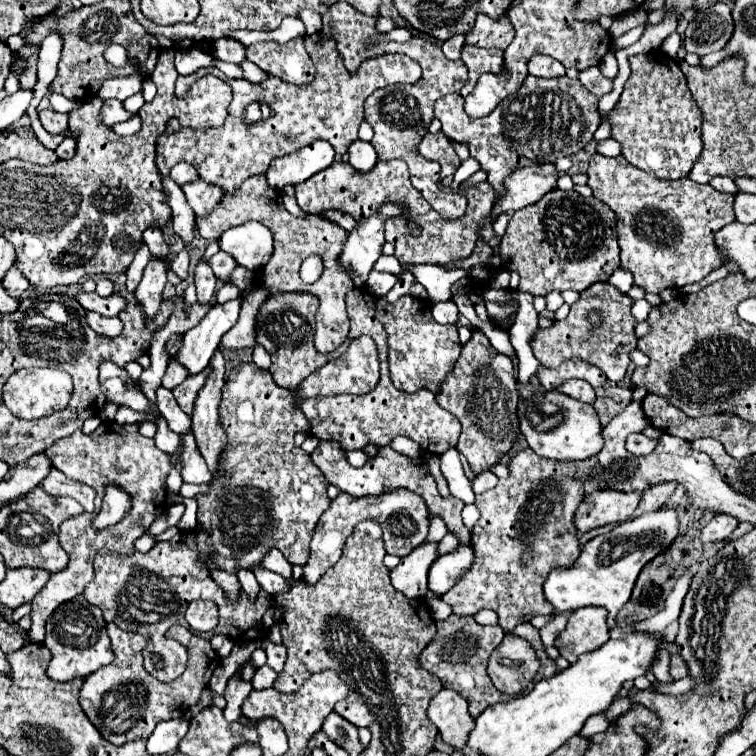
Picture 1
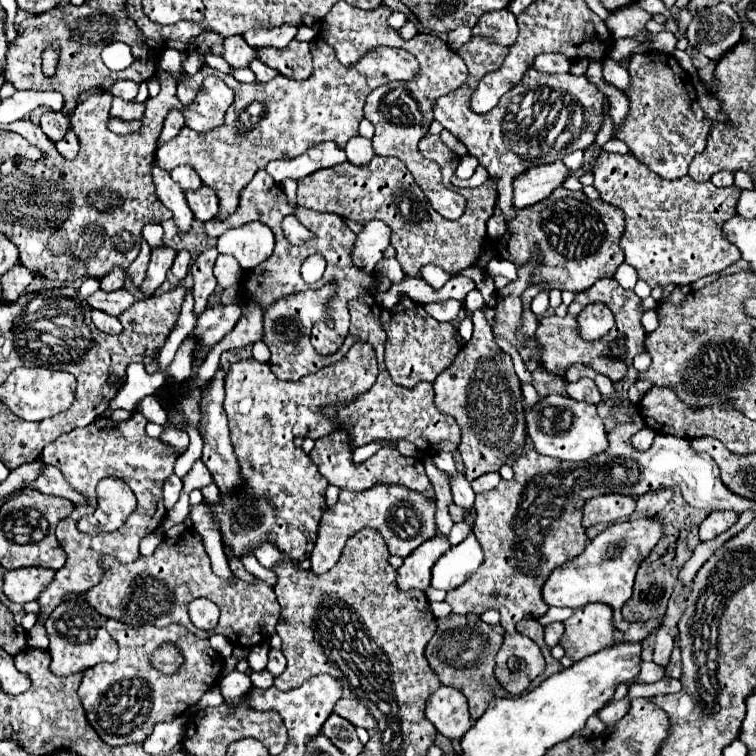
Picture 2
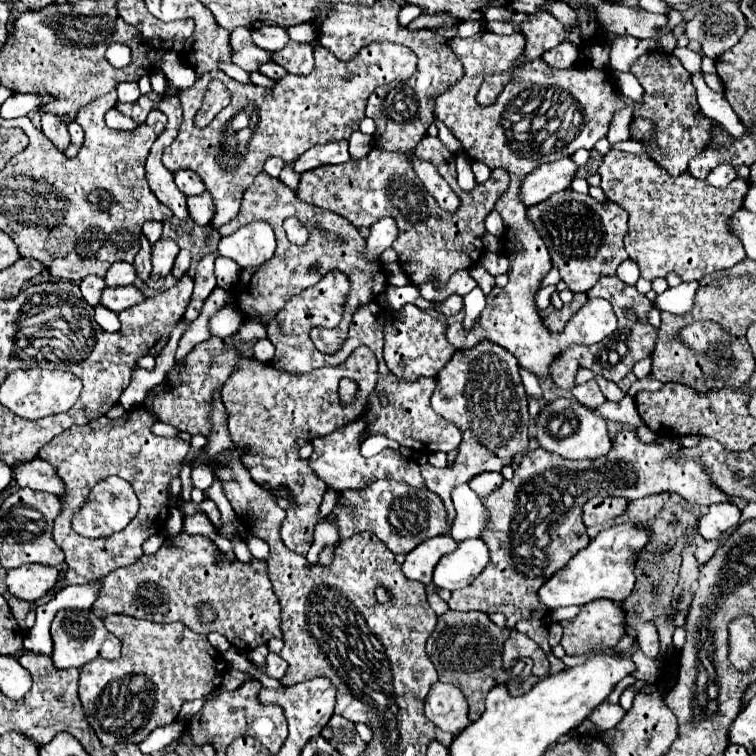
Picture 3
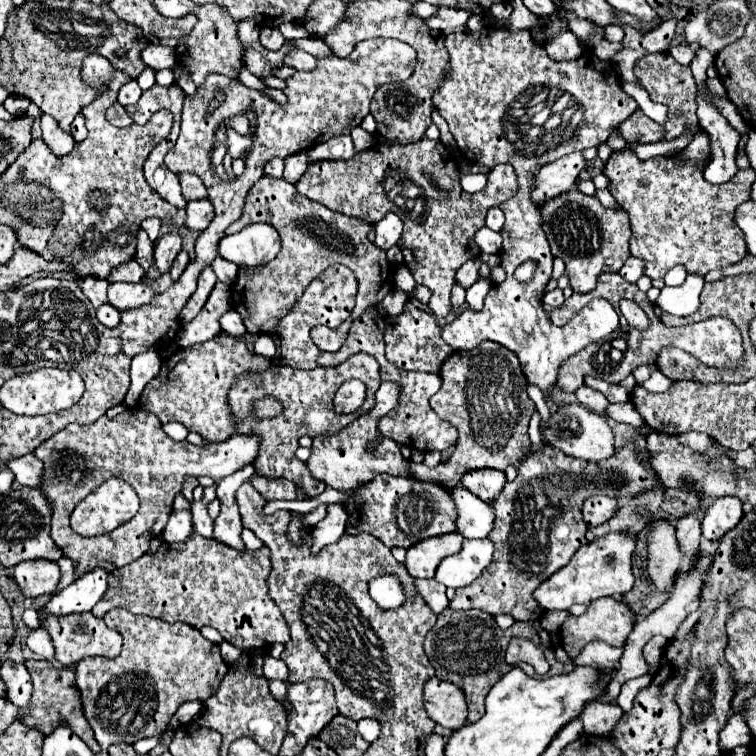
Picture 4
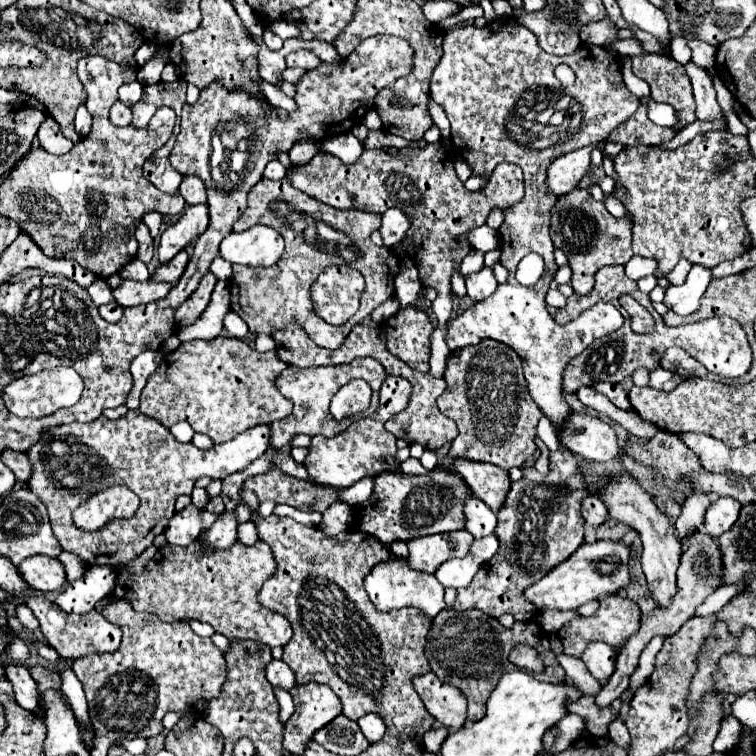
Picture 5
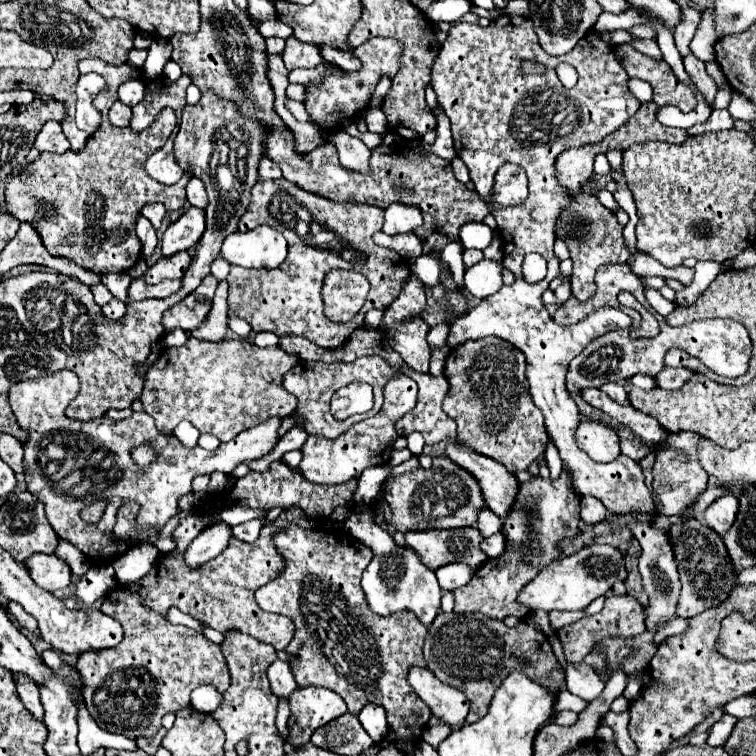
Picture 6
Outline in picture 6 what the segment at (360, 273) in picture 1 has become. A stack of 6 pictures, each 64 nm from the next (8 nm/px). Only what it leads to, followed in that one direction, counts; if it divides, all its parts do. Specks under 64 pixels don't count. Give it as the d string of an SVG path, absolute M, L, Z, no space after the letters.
M390 204L386 208L386 220L382 226L382 232L388 236L412 232L414 228L422 226L422 214L414 206L404 206L404 204Z

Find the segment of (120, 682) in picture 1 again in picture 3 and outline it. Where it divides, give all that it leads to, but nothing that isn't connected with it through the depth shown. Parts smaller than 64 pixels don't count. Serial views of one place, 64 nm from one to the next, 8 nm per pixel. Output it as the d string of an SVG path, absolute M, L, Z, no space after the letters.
M110 614L104 618L104 626L122 642L122 656L118 660L94 660L80 670L80 700L90 726L104 746L118 742L142 742L154 728L172 724L184 702L204 698L216 690L224 678L226 660L218 654L206 636L194 634L180 622L156 624L148 620L136 620L122 614Z

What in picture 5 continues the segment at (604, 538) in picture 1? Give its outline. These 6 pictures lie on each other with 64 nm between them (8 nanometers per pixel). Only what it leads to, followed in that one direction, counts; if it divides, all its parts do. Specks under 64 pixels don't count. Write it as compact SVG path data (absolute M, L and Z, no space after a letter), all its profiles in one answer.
M596 540L594 544L584 544L568 560L548 572L544 580L538 580L532 588L528 588L524 596L540 610L576 610L590 600L616 594L620 588L630 584L628 556L630 546L620 540Z

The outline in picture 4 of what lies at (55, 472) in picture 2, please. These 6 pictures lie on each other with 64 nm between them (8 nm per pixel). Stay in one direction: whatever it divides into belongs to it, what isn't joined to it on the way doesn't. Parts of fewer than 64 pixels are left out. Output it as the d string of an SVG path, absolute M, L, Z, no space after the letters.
M26 454L20 458L14 458L8 462L10 470L16 476L16 482L20 486L34 486L40 488L42 486L42 478L44 478L44 462L38 460L34 454Z

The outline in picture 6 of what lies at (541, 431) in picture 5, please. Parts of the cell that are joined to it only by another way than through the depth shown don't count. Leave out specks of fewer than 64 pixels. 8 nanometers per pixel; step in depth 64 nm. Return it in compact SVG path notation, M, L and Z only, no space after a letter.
M552 438L548 440L548 444L546 444L546 462L548 462L548 468L550 468L550 476L560 476L560 468L562 468L562 464L560 464L560 456L558 456L558 452L556 452L556 446L552 444Z

